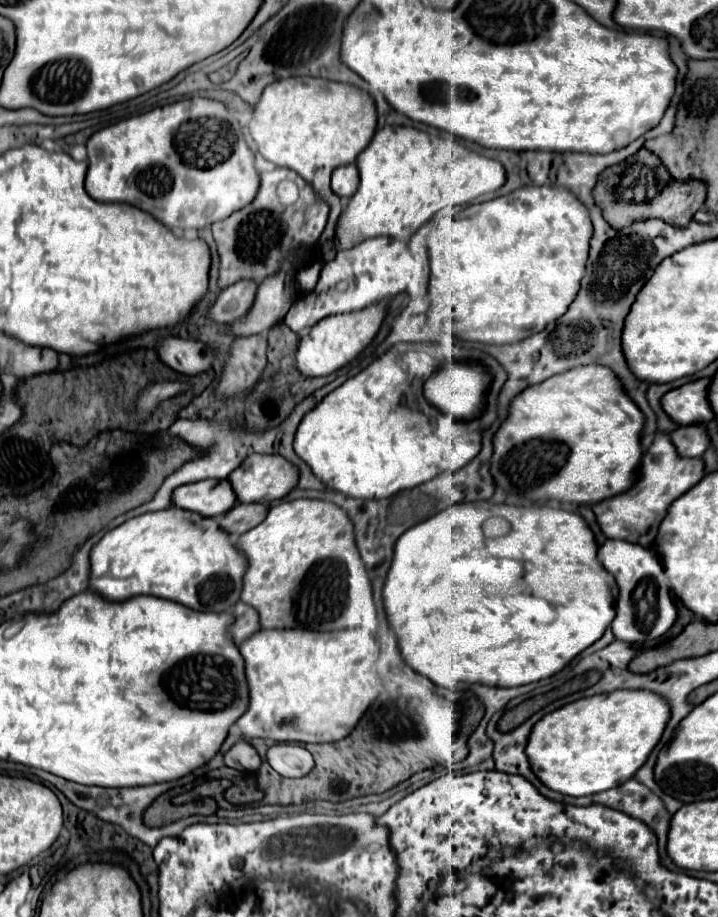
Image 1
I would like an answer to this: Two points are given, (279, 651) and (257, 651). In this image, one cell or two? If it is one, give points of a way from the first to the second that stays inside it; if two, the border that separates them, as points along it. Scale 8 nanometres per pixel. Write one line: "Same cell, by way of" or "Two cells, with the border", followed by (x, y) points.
Same cell, by way of (279, 661), (269, 661)

